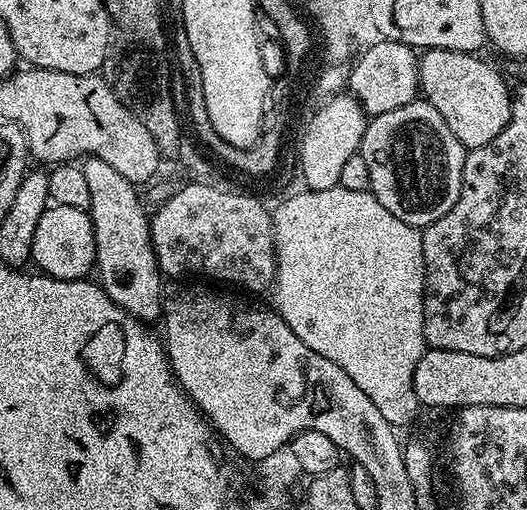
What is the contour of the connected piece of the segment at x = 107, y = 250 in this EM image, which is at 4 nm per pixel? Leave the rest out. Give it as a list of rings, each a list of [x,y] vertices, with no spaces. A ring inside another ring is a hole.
[[[84,157],[81,162],[85,181],[89,184],[89,213],[95,233],[95,270],[103,291],[125,312],[144,324],[163,313],[164,275],[159,272],[155,247],[151,245],[149,210],[139,199],[136,183],[125,180],[117,168],[100,158]],[[99,274],[99,275],[98,275]]]

